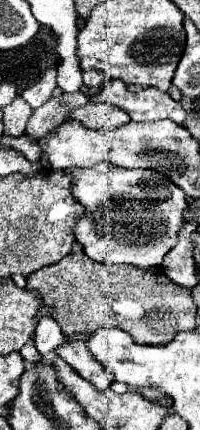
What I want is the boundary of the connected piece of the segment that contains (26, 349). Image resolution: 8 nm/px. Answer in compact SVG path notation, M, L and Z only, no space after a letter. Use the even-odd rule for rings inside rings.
M30 339L22 349L20 349L20 355L24 357L24 361L30 361L30 363L34 363L34 361L40 361L42 357L40 357L40 353L36 351L36 347L34 347L34 341Z

